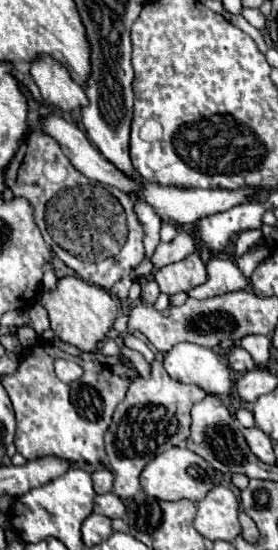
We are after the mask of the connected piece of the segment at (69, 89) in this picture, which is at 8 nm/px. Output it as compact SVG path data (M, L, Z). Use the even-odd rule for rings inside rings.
M38 54L32 60L30 74L36 86L40 88L46 104L62 108L64 112L70 112L88 104L84 88L78 82L74 82L66 66L54 60L52 56Z

